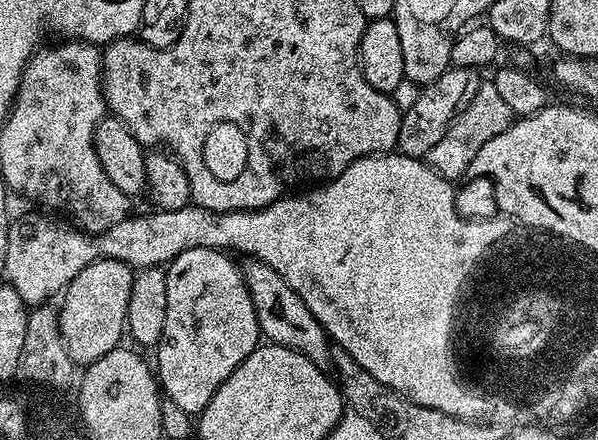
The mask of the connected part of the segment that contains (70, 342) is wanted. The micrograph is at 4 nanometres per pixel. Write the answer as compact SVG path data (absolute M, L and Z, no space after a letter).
M98 259L85 265L62 292L63 304L57 307L61 337L69 357L80 368L86 369L97 357L105 357L105 353L120 346L119 338L124 338L127 326L129 289L133 289L134 276L135 271L121 261Z

